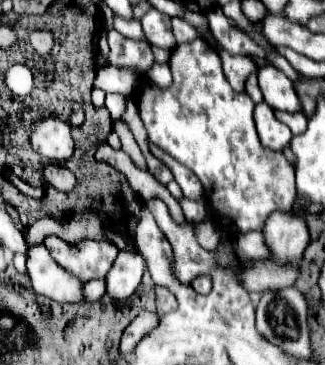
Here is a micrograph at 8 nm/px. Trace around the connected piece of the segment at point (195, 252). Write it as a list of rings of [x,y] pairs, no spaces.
[[[149,200],[149,210],[153,210],[157,224],[173,246],[173,276],[181,284],[189,284],[193,278],[209,274],[213,270],[215,252],[205,252],[201,248],[195,238],[195,224],[177,224],[163,200]]]

